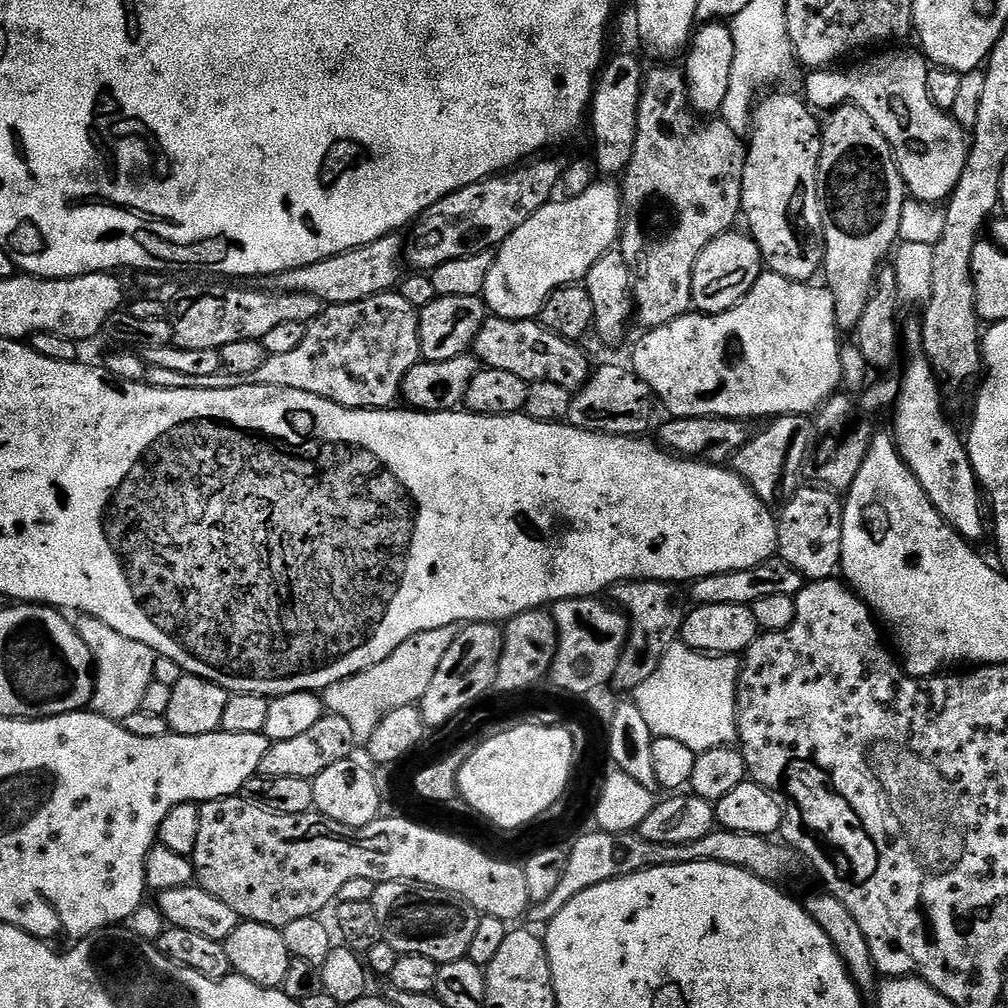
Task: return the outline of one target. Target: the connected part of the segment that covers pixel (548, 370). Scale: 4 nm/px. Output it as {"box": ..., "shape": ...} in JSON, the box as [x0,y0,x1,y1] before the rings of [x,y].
{"box":[474,315,594,394],"shape":[[[489,315],[476,335],[474,355],[484,368],[518,374],[518,378],[530,386],[538,382],[554,382],[554,386],[562,386],[562,390],[575,394],[591,379],[594,371],[594,364],[588,361],[580,347],[579,343],[558,338],[558,334],[546,330],[536,320],[504,320]]]}

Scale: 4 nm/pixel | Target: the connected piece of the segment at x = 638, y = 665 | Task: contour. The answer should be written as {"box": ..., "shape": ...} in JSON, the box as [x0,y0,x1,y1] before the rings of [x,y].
{"box":[610,580,690,693],"shape":[[[661,580],[625,582],[616,584],[610,589],[610,596],[616,599],[615,607],[628,617],[630,625],[628,641],[624,644],[624,652],[620,655],[620,661],[612,675],[611,687],[616,687],[620,692],[635,693],[636,688],[642,686],[642,682],[646,682],[646,678],[650,678],[650,674],[654,674],[654,670],[658,670],[658,666],[664,655],[670,650],[670,646],[674,646],[680,640],[680,631],[690,611],[690,600],[686,592],[683,592],[684,590],[681,585],[663,584]]]}

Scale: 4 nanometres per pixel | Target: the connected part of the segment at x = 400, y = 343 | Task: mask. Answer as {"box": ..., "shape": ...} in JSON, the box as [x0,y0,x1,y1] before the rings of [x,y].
{"box":[247,291,421,410],"shape":[[[399,291],[380,292],[377,296],[372,296],[368,300],[362,302],[350,302],[349,304],[334,304],[325,307],[321,311],[317,320],[311,321],[307,325],[302,343],[293,352],[287,354],[278,354],[277,356],[269,356],[266,362],[262,362],[262,366],[256,373],[247,376],[247,383],[254,386],[274,386],[275,388],[285,388],[286,390],[302,390],[306,394],[314,394],[318,398],[326,398],[330,402],[334,402],[343,408],[358,408],[361,410],[388,410],[393,407],[395,400],[401,399],[404,390],[404,379],[406,374],[410,374],[410,370],[414,370],[414,366],[421,363],[420,343],[418,342],[418,318],[420,313],[414,306],[410,306],[410,302],[406,302],[406,298],[400,296]]]}

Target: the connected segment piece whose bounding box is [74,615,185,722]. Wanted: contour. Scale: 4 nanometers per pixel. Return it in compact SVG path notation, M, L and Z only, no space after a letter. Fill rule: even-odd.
M77 615L74 623L82 642L90 646L96 678L96 690L92 694L90 708L100 716L122 722L130 714L143 709L146 690L150 690L154 681L173 688L185 676L178 662L170 662L170 658L157 656L154 650L150 650L150 646L146 646L146 642L134 642L134 638L118 634L118 630L106 626L106 622L98 622L98 618Z

